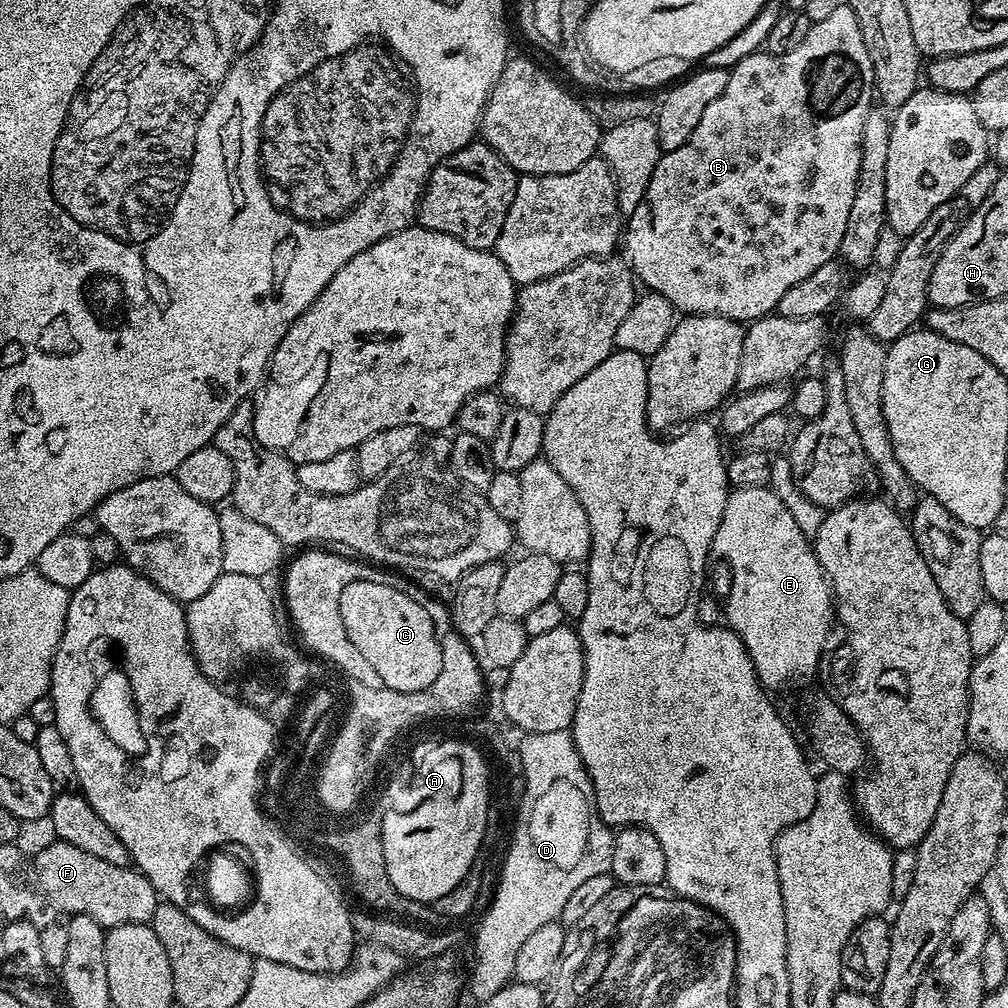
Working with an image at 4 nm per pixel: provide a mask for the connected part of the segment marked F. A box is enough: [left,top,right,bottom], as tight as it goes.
[36,840,158,930]

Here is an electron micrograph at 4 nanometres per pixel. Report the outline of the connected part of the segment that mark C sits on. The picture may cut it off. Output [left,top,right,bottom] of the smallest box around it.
[342,580,442,692]

